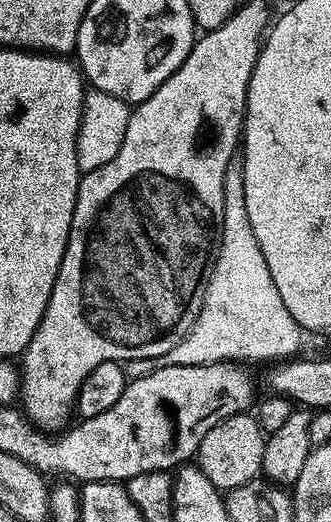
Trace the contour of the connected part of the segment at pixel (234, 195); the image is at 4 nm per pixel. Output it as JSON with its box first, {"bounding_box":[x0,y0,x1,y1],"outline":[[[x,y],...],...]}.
{"bounding_box":[124,162,304,381],"outline":[[[232,162],[224,174],[224,226],[218,243],[218,255],[214,258],[214,268],[206,281],[206,293],[200,314],[194,327],[183,340],[176,342],[168,354],[156,356],[152,360],[127,360],[124,367],[127,381],[152,374],[164,366],[204,366],[227,362],[247,362],[246,360],[270,360],[282,362],[299,355],[304,330],[288,314],[268,274],[268,262],[260,251],[260,242],[248,222],[248,210],[244,206],[244,174],[242,165]]]}

